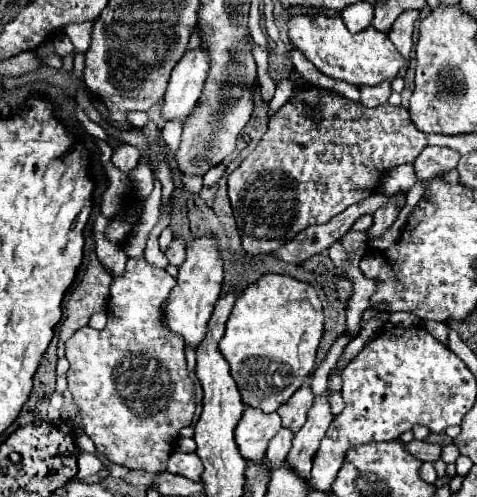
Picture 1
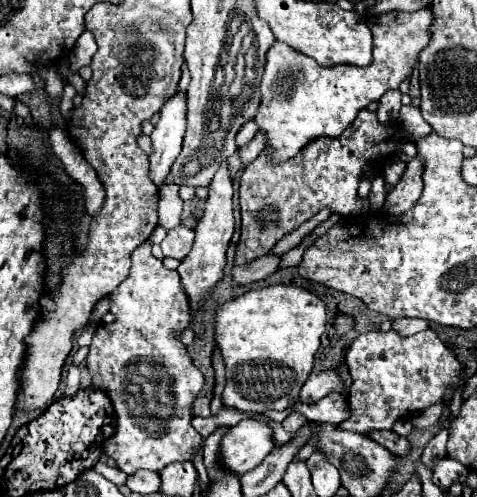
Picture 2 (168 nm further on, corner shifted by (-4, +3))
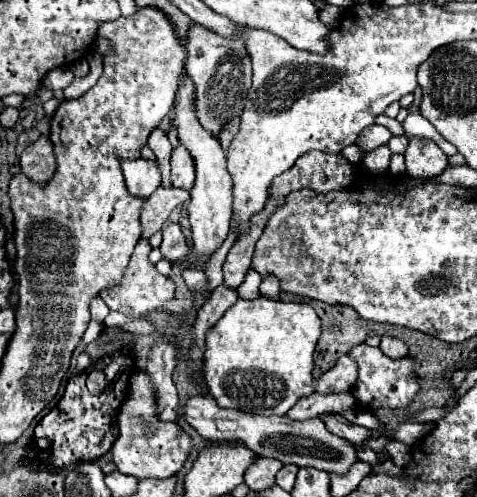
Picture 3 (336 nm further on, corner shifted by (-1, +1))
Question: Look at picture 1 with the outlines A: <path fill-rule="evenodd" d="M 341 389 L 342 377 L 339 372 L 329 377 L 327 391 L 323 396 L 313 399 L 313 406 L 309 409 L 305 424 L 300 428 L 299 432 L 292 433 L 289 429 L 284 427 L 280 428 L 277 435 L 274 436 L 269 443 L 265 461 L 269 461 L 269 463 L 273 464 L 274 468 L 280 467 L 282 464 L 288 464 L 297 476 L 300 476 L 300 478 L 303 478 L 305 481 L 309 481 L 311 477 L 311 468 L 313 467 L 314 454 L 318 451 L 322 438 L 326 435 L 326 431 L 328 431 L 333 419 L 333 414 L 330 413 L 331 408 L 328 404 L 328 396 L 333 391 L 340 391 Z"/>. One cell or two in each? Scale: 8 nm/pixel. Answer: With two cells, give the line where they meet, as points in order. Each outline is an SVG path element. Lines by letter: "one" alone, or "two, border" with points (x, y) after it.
A: two, border (295, 433), (292, 436), (291, 446), (284, 460), (285, 463)

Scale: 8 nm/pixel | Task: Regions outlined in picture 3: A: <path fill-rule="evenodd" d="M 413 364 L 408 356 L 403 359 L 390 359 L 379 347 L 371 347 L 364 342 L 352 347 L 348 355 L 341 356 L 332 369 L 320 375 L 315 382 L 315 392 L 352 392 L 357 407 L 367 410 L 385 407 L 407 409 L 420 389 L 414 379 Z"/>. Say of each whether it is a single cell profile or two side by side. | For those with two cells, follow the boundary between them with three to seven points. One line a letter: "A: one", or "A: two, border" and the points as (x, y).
A: two, border (347, 355), (357, 365), (357, 378), (351, 389), (352, 391)

